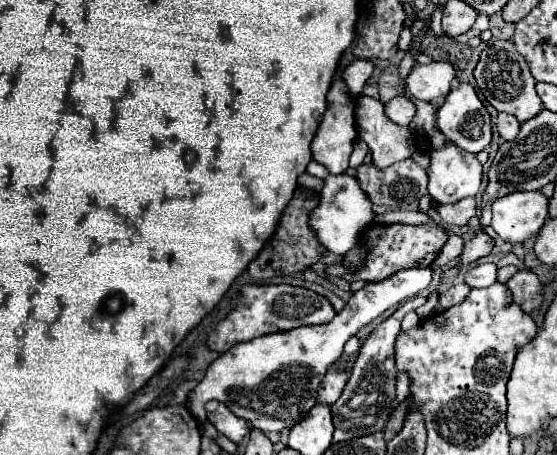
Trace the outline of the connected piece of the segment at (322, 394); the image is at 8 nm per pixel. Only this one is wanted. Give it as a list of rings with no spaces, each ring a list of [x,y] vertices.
[[[333,367],[327,371],[325,379],[321,379],[321,389],[317,389],[317,403],[325,403],[325,405],[333,405],[345,383],[347,383],[347,371],[335,371]]]

